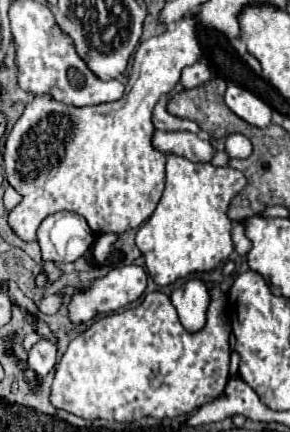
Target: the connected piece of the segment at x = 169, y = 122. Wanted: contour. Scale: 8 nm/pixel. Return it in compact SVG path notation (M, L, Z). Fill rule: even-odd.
M155 106L153 108L153 126L157 130L193 130L193 128L199 128L195 122L191 120L185 120L185 118L177 118L177 116L171 116L163 106Z

